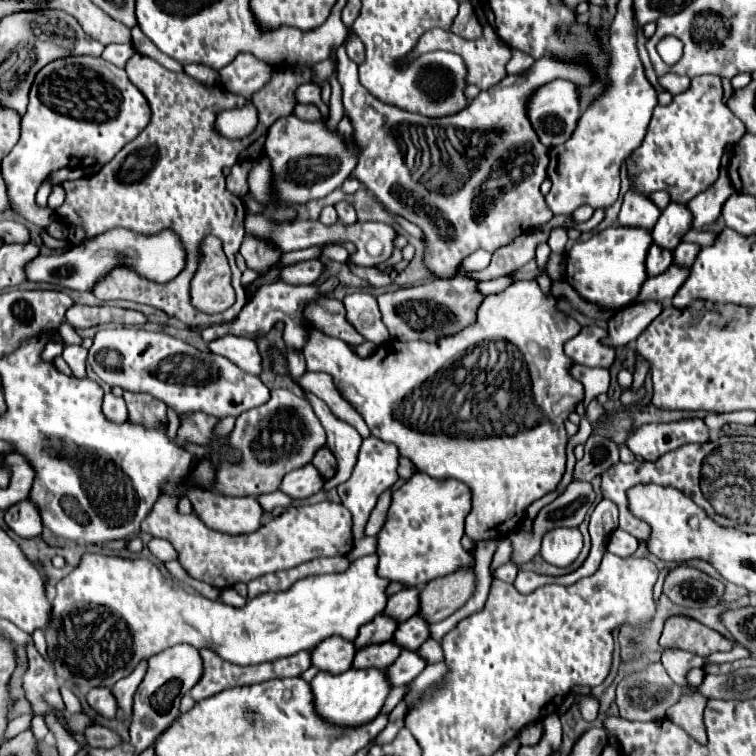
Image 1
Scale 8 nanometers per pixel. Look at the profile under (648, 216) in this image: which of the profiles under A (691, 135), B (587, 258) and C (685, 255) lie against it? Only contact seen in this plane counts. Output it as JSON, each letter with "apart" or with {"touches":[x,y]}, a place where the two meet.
{"A":{"touches":[639,190]},"B":{"touches":[634,226]},"C":"apart"}

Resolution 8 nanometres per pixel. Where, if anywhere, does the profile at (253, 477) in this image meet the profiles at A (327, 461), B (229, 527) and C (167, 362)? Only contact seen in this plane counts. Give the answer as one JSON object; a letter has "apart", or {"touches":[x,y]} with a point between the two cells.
{"A":{"touches":[316,451]},"B":{"touches":[233,496]},"C":{"touches":[257,406]}}

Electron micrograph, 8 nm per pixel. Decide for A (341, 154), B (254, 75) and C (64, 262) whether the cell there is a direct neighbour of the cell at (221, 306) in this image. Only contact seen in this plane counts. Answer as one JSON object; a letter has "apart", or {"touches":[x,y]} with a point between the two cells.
{"A":{"touches":[275,121]},"B":{"touches":[244,95]},"C":{"touches":[134,272]}}

